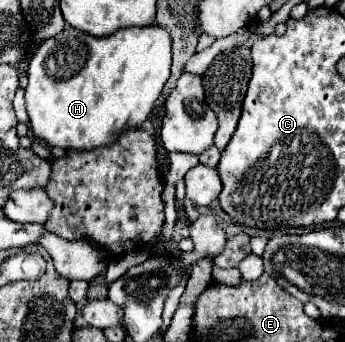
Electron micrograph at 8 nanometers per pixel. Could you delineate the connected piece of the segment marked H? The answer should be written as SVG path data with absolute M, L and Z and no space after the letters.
M161 25L123 27L107 37L91 37L73 27L65 27L59 35L47 39L31 57L29 85L25 89L25 105L33 133L49 147L93 149L109 145L121 131L141 127L149 117L171 67L171 35Z

